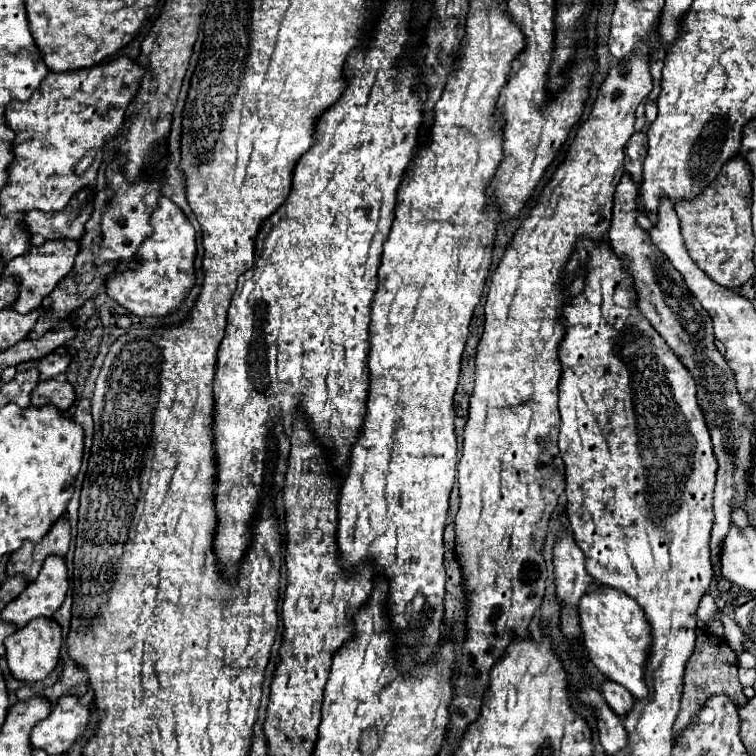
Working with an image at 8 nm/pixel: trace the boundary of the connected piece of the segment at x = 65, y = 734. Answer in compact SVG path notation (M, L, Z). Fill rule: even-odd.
M75 695L61 697L47 719L39 721L31 731L31 747L45 749L49 755L65 753L85 731L89 707L81 705Z

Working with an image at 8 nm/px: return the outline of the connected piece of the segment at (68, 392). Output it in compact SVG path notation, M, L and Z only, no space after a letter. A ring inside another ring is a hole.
M41 381L35 391L31 393L31 405L43 407L43 405L55 405L59 411L67 411L75 401L75 391L67 381Z

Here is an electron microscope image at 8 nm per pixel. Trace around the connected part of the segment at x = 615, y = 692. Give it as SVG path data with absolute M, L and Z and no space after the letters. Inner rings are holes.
M609 679L601 683L601 693L603 693L605 701L609 703L609 707L611 707L621 719L631 711L633 703L635 703L633 695L631 695L623 685L613 683L613 681L609 681Z

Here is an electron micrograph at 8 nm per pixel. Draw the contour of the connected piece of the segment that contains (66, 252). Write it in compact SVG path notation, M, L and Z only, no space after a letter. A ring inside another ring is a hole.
M55 239L51 243L43 243L41 247L29 247L29 251L25 255L19 255L9 265L5 265L3 277L13 279L19 285L19 295L13 303L13 309L19 313L29 313L35 307L39 307L43 297L47 297L53 291L53 287L71 271L77 253L79 253L77 241Z

